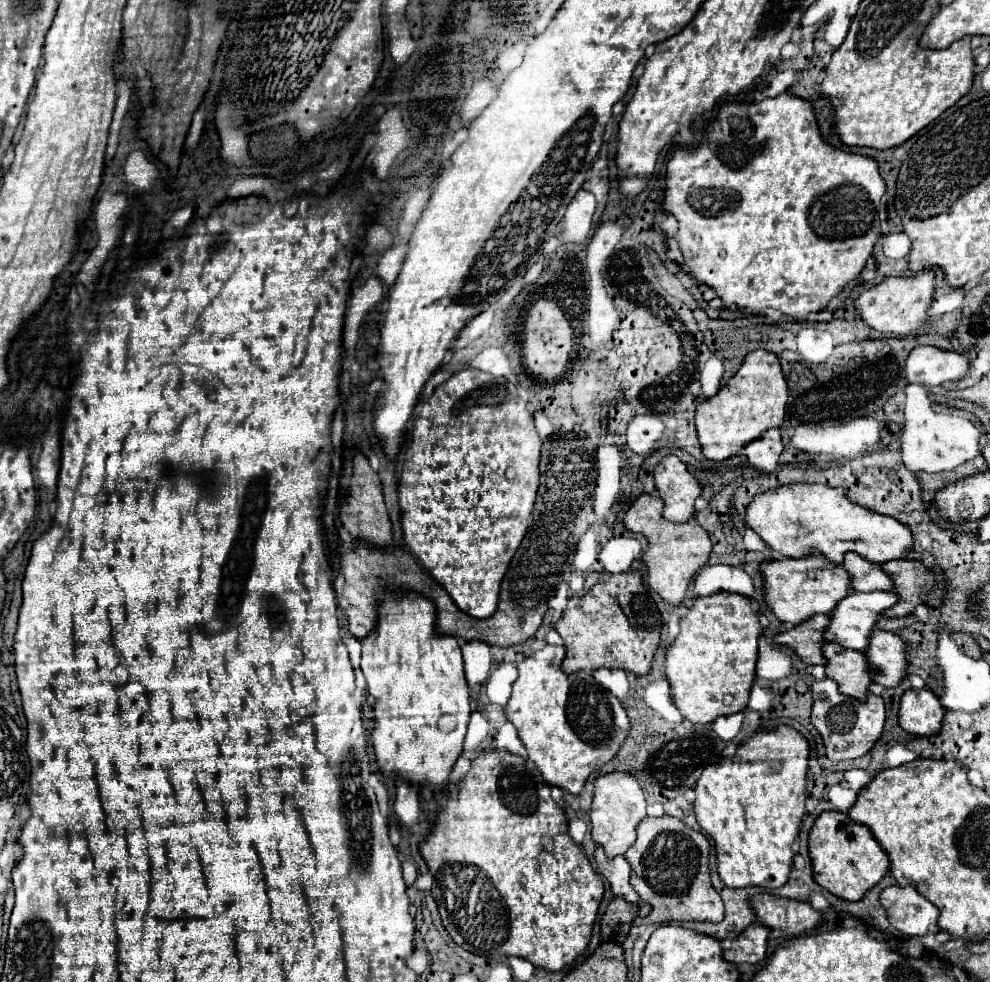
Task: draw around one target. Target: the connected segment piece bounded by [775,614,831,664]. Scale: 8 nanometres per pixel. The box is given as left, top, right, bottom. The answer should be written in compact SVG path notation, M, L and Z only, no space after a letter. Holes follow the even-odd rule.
M815 614L807 622L779 632L775 636L775 644L793 648L797 656L807 664L825 664L827 660L823 658L823 630L829 626L829 620L831 618L825 614ZM811 620L815 620L815 626L811 624Z

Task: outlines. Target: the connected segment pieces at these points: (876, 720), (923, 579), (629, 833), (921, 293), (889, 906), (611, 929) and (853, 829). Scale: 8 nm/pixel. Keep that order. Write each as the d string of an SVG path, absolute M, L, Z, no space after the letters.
M831 678L815 680L811 686L811 692L813 692L811 724L821 734L823 744L827 748L827 756L831 760L853 760L853 758L865 756L875 746L875 742L879 740L883 726L885 726L883 698L869 694L867 702L859 702L857 698L843 694L837 688L837 682Z
M891 560L883 564L883 570L891 574L895 582L895 594L899 594L899 602L883 612L891 618L903 618L913 614L913 610L923 604L923 598L929 596L935 586L935 574L919 560Z
M609 772L595 780L595 798L591 804L591 836L605 848L607 858L621 856L635 844L635 828L645 818L645 794L629 772Z
M925 270L915 276L901 276L901 278L885 278L877 286L865 290L857 300L855 308L859 310L861 318L875 330L893 336L907 336L909 332L923 330L929 326L929 308L933 304L935 292L935 272Z
M889 886L881 892L881 904L887 910L891 926L905 936L925 936L939 920L939 910L915 888Z
M615 898L605 916L601 918L601 936L603 936L603 942L623 942L629 934L629 928L635 920L635 916L639 916L639 906L637 904L627 904L623 898Z
M823 812L809 832L809 856L813 864L813 878L833 896L857 902L889 872L889 856L879 846L871 830L863 824L851 822L841 812Z

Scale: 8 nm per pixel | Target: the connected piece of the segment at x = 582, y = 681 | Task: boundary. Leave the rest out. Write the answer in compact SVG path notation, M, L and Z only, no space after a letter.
M551 644L527 656L517 666L519 678L513 684L505 712L525 744L529 760L535 762L545 782L579 794L587 778L621 750L631 722L623 704L597 684L589 672L567 676L561 670L563 658L565 648Z

